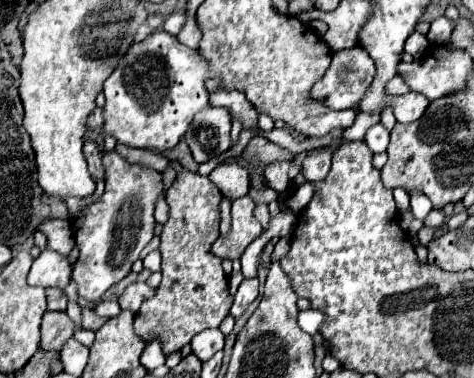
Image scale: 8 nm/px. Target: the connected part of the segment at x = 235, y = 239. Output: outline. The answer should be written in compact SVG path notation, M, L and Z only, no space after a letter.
M249 195L233 201L233 209L231 209L233 229L227 237L219 237L213 243L213 253L217 253L217 257L239 259L243 255L243 251L247 249L247 245L261 235L263 227L255 219L253 209L255 209L255 203Z

